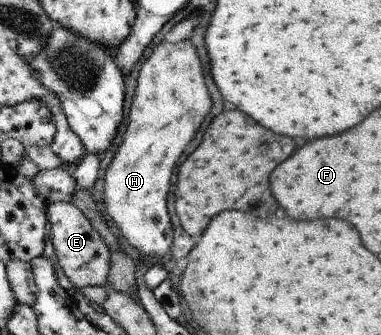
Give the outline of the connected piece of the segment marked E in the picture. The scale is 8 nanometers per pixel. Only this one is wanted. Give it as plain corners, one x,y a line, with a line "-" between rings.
51,202
48,217
52,226
49,242
53,244
61,270
67,275
71,284
79,289
87,288
89,285
106,286
111,272
109,262
111,254
104,238
101,238
99,232
93,228
84,211
73,203

